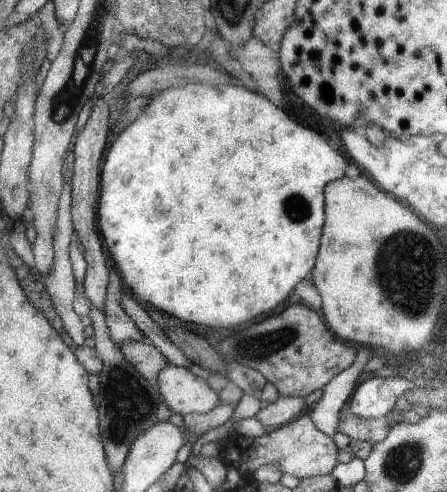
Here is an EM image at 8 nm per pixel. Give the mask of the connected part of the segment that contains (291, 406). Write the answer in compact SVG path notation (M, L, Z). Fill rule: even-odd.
M279 395L273 404L266 404L254 417L265 427L281 427L291 420L304 415L311 406L305 403L305 398L292 398Z

